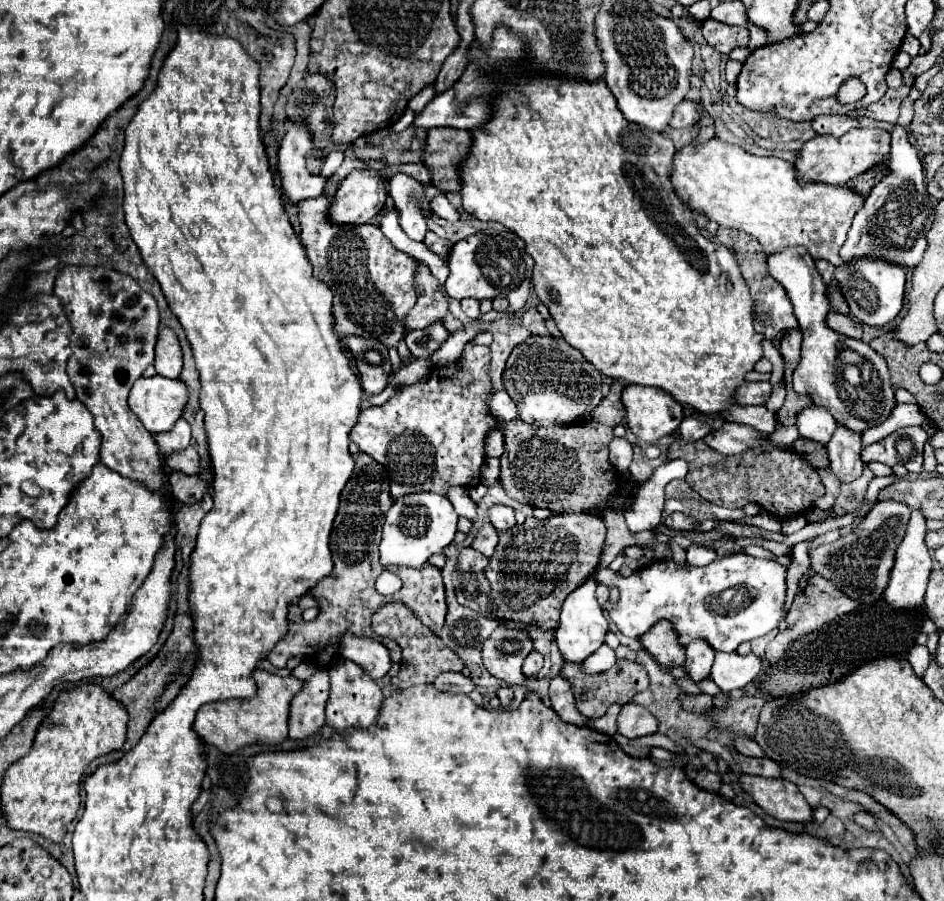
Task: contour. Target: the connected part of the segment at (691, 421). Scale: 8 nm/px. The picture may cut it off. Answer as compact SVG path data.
M686 417L680 424L680 436L686 442L693 442L703 439L708 434L710 428L707 424L702 423L699 419L694 417Z

